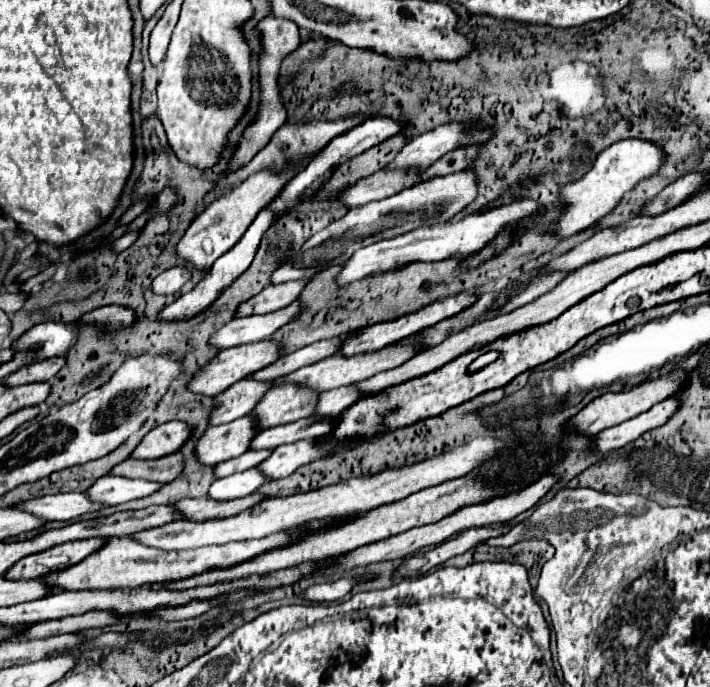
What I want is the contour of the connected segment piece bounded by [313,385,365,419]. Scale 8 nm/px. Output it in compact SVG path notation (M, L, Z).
M351 385L331 389L331 391L323 391L323 393L317 395L317 405L315 405L313 415L321 417L321 419L329 419L333 415L339 415L343 409L347 409L349 405L353 405L361 397L365 397L365 393L359 393Z

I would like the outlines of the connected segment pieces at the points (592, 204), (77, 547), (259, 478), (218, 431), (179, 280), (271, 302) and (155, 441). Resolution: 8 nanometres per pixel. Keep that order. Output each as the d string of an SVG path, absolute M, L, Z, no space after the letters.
M637 137L617 141L611 147L607 147L605 151L601 151L599 157L595 159L591 171L583 179L569 183L561 191L561 197L567 203L567 209L557 225L559 235L571 237L571 235L587 229L589 225L593 225L595 221L599 221L607 213L611 213L619 205L619 201L623 199L625 193L633 191L641 181L659 173L665 159L667 159L667 153L665 153L663 145L643 141Z
M83 539L83 541L69 541L45 549L35 555L27 555L19 559L11 569L7 569L7 579L39 579L51 571L65 569L69 565L79 563L93 551L103 545L103 539Z
M249 469L243 473L229 475L225 479L217 479L209 487L209 497L213 501L231 501L245 495L251 495L259 485L265 483L265 477L257 469Z
M245 415L237 421L207 427L195 445L195 455L201 465L217 465L233 457L243 455L249 449L249 441L255 437L253 417Z
M171 267L167 271L163 271L151 285L153 293L159 293L159 295L165 295L165 297L173 297L175 293L181 291L181 287L191 281L191 271L187 267Z
M299 279L299 281L287 281L279 285L267 285L261 293L255 297L243 301L239 309L235 311L235 317L247 317L247 315L257 315L257 313L271 313L277 309L283 309L285 305L291 305L301 289L305 287L309 279Z
M169 421L151 429L141 443L135 447L131 457L135 459L157 459L175 453L189 437L189 427L183 421Z

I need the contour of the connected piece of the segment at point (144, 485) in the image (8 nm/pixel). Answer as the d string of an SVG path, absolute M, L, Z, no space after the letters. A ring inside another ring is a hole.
M99 477L85 495L91 497L91 501L99 501L103 505L119 505L131 499L147 497L159 489L159 483L151 483L145 479L123 479L123 477Z

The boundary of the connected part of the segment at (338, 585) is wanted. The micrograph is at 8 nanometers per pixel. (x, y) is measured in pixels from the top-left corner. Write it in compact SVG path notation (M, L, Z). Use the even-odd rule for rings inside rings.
M347 577L333 583L317 583L305 589L303 597L309 601L337 601L337 599L343 599L353 585L355 585L355 579L347 579Z

